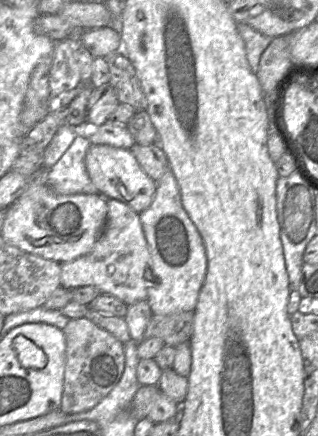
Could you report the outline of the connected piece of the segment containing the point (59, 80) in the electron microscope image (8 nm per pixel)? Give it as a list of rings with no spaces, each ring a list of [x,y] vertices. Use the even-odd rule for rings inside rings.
[[[64,39],[57,42],[55,45],[55,49],[53,51],[53,62],[51,64],[49,71],[49,88],[52,98],[58,97],[61,94],[78,87],[80,84],[87,84],[82,83],[81,80],[80,69],[77,62],[77,44],[78,41],[76,39]]]

